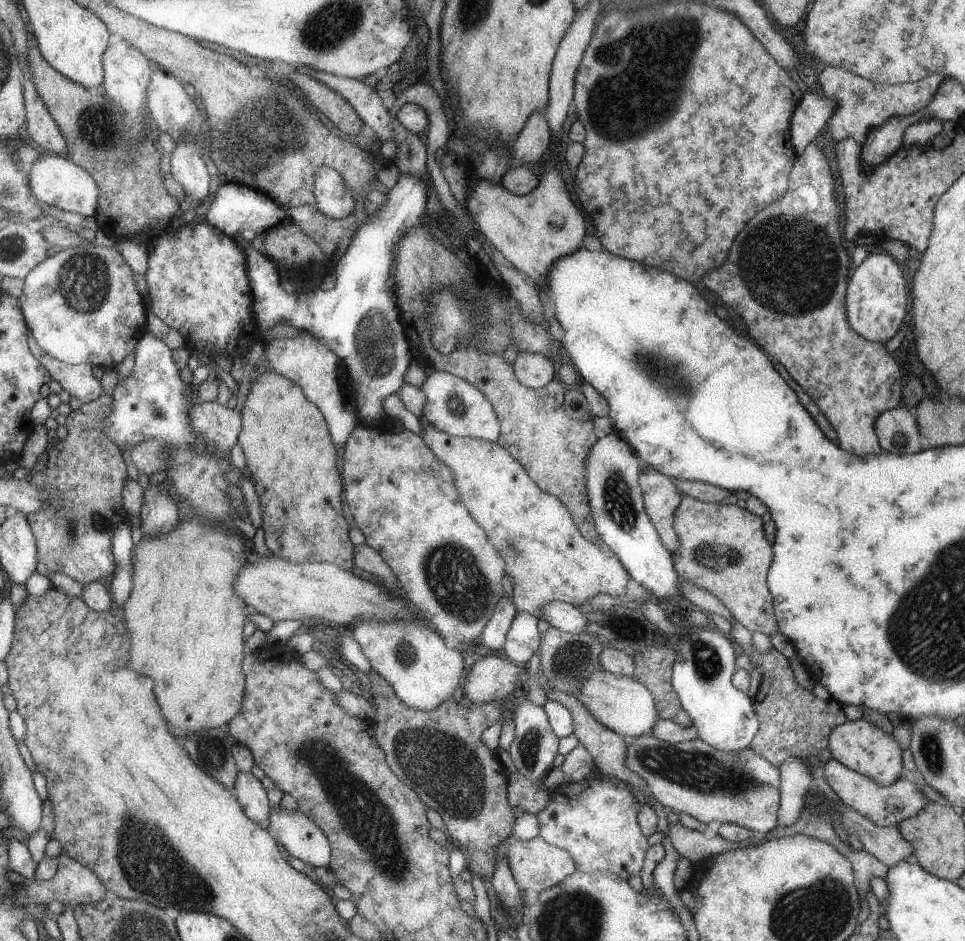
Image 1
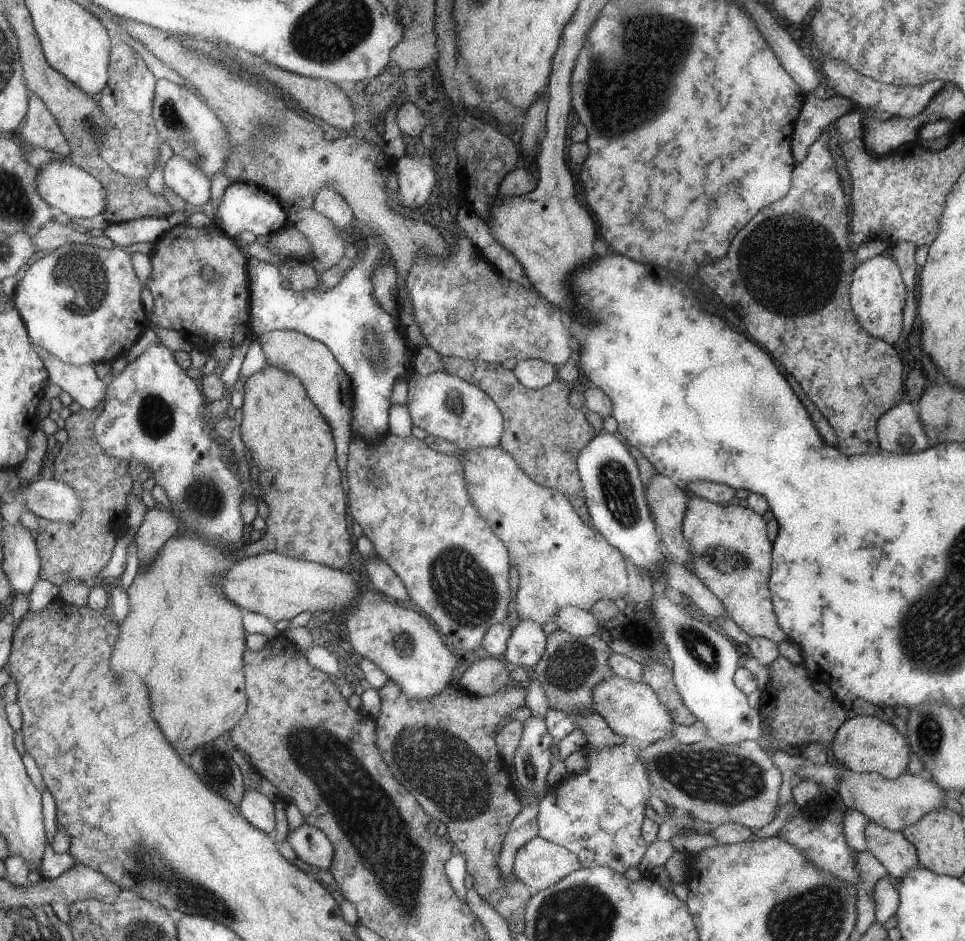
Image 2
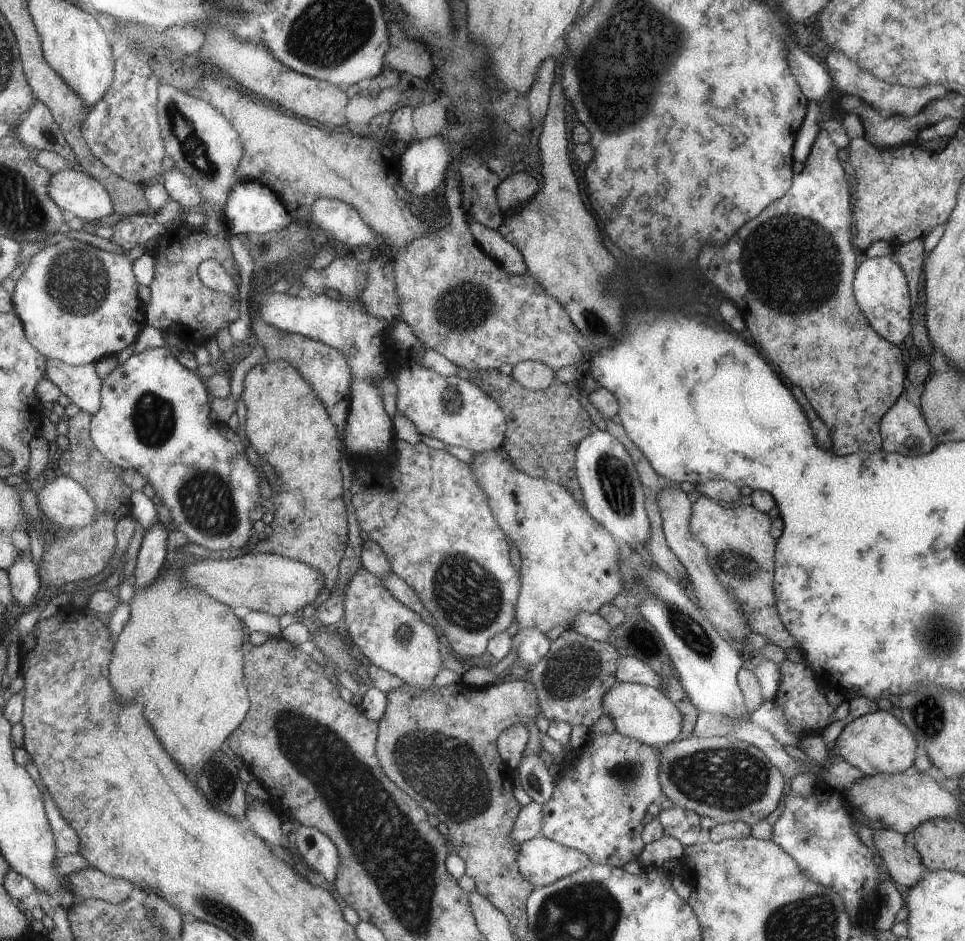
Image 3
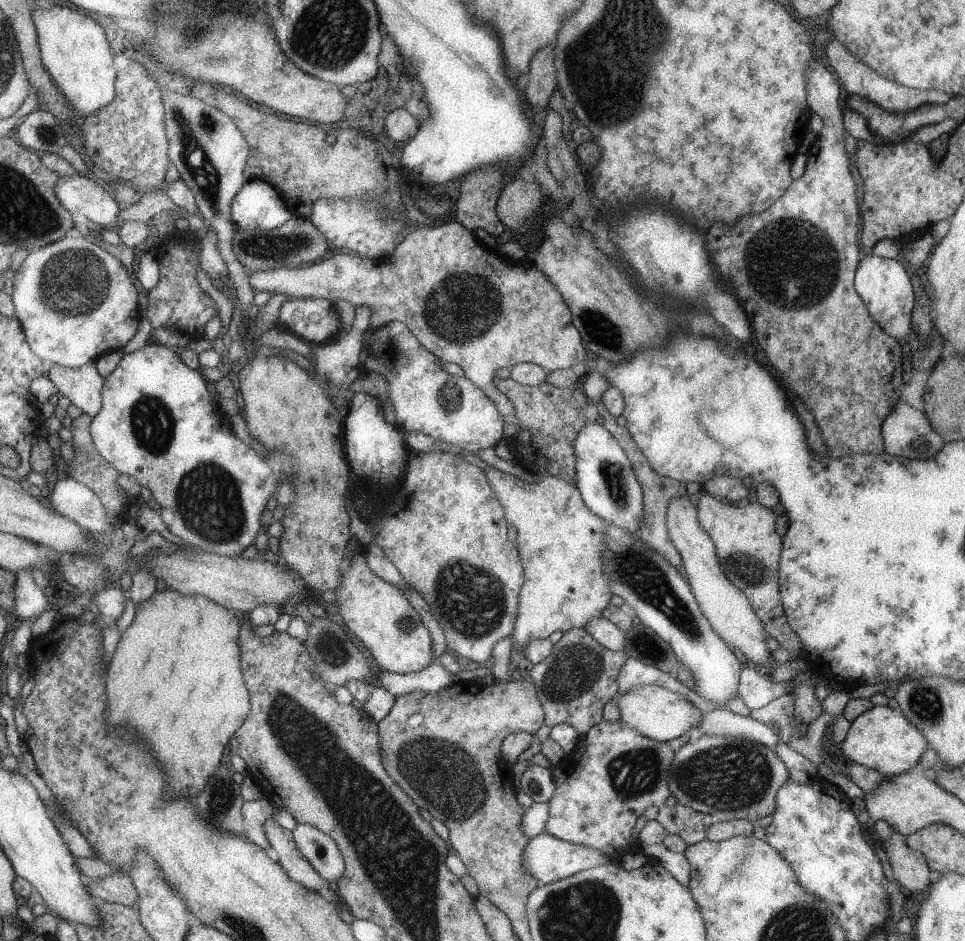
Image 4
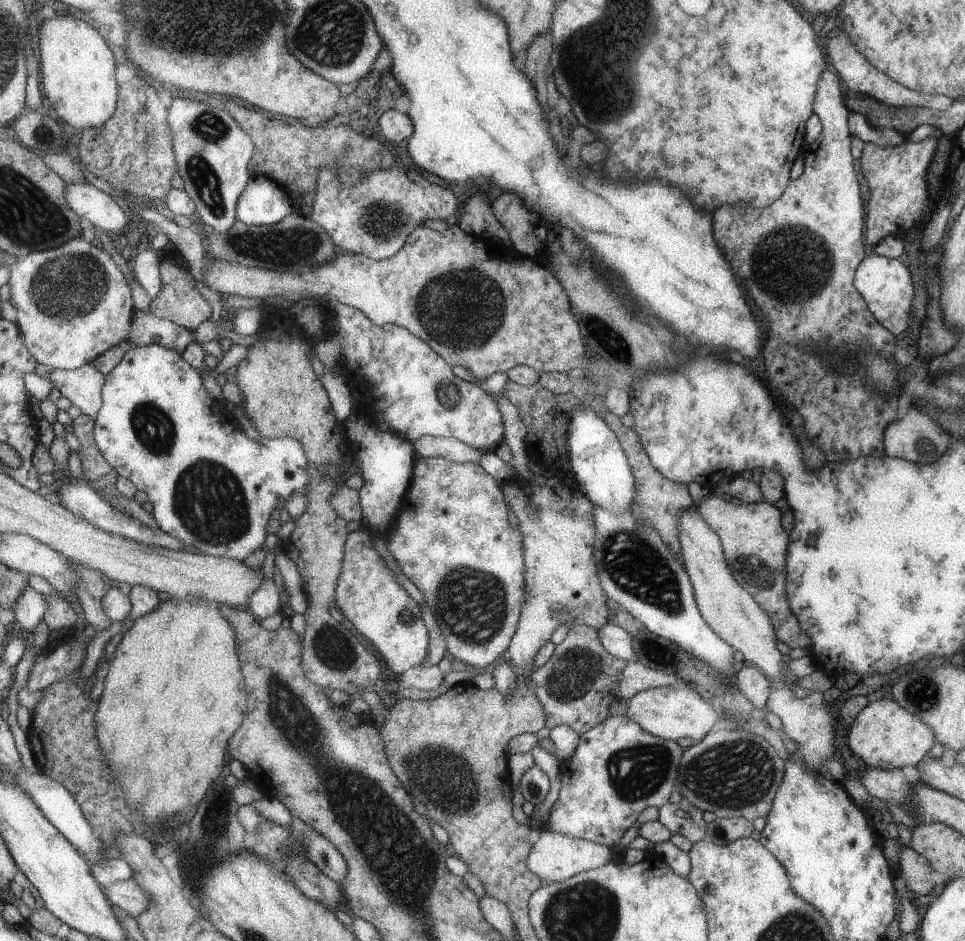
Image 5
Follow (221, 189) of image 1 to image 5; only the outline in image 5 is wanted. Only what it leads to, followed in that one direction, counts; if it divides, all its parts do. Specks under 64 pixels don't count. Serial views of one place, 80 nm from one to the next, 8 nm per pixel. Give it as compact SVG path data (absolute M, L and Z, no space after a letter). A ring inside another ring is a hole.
M253 176L238 202L237 218L248 225L274 225L295 212L292 198L275 179Z

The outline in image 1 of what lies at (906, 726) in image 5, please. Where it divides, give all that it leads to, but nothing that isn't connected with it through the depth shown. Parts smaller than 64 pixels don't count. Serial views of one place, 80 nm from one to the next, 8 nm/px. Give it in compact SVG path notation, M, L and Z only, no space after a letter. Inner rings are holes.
M864 718L859 720L843 722L841 726L833 728L829 734L828 748L830 750L831 758L842 763L849 770L855 771L857 774L873 779L882 787L889 786L898 780L901 772L901 752L899 746L890 734L885 734L883 730L879 729L873 723L867 722Z

